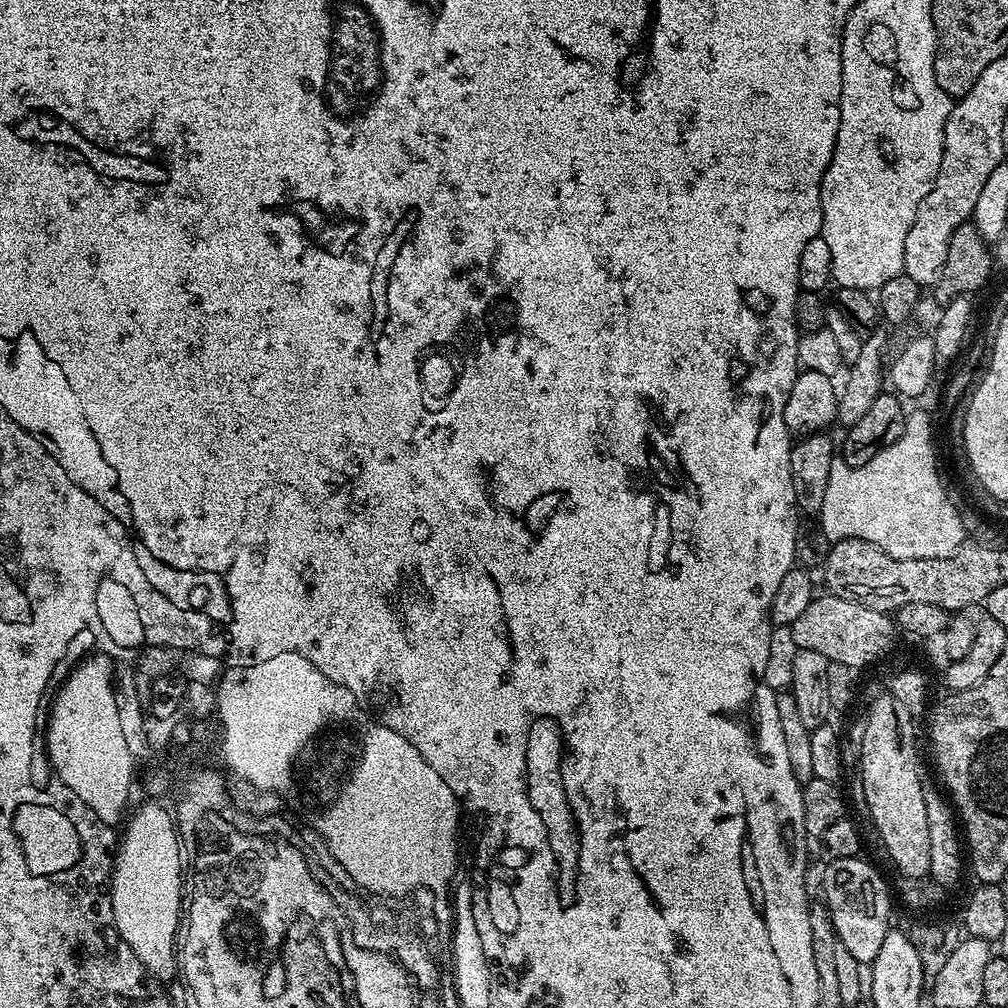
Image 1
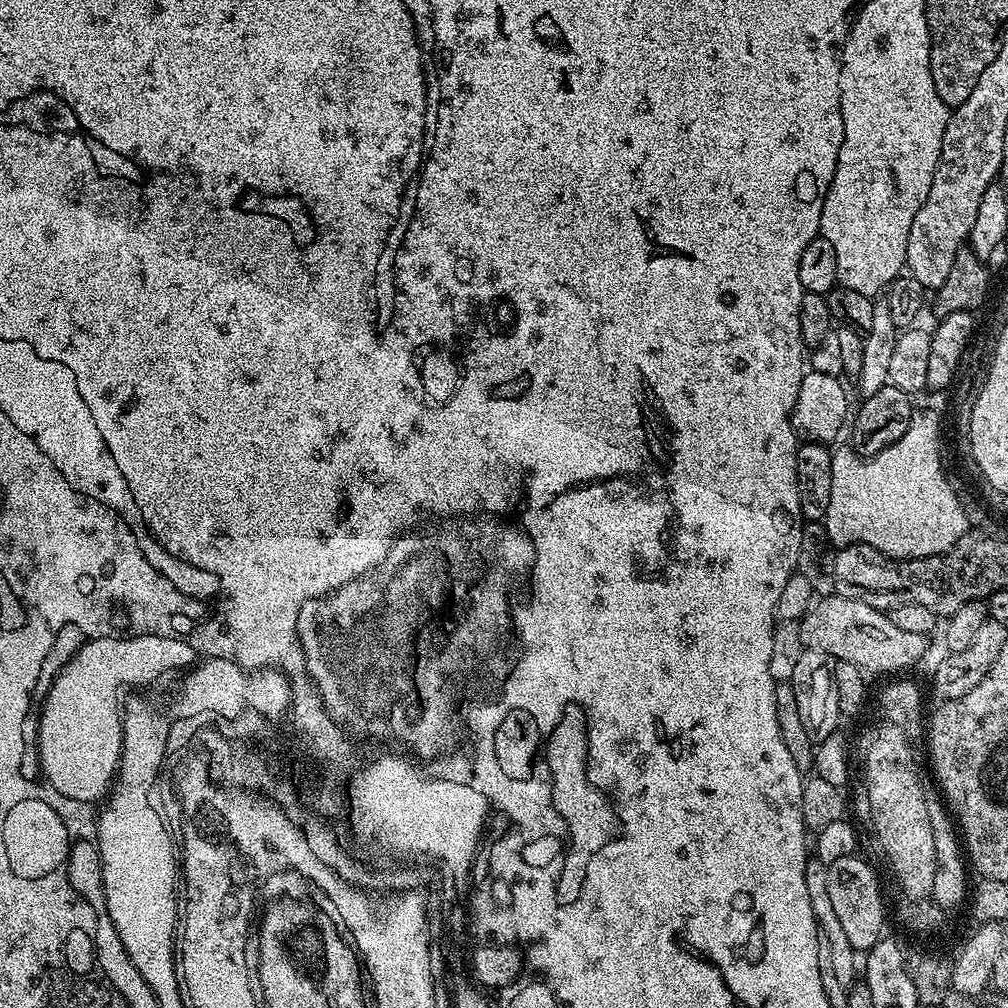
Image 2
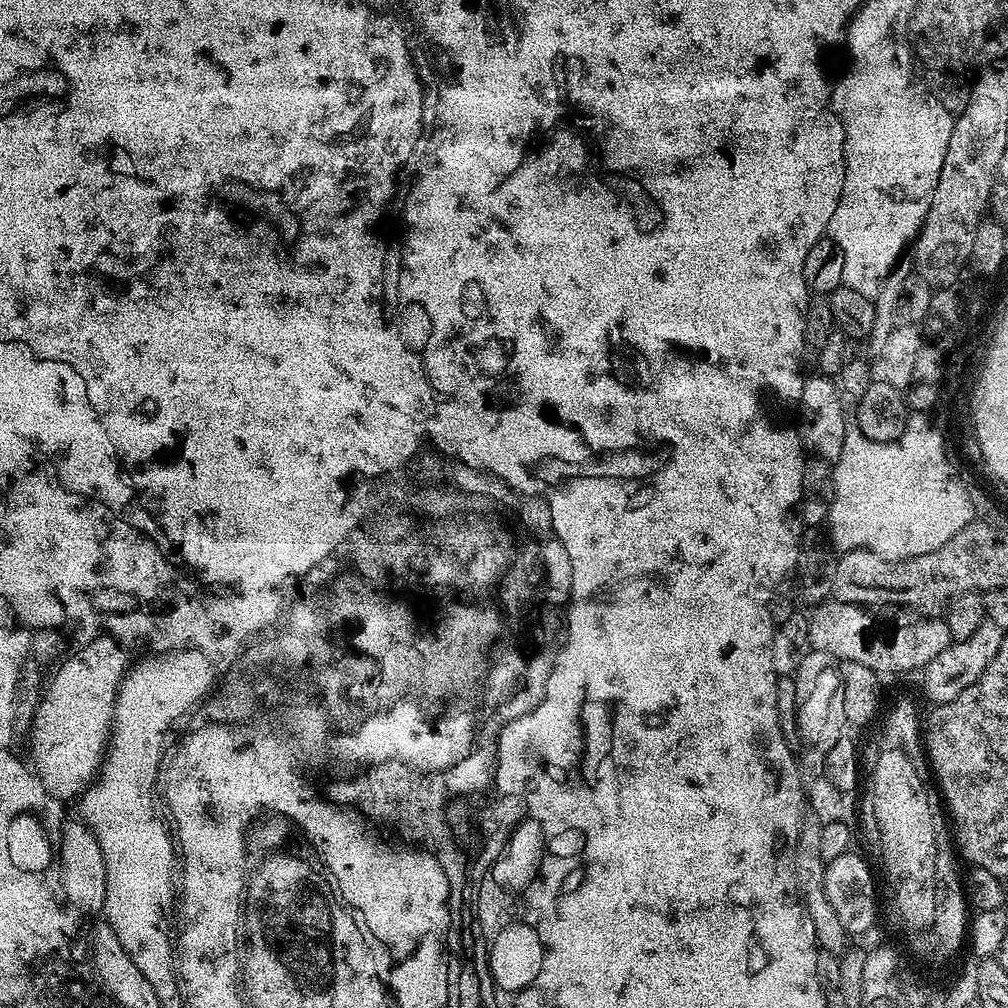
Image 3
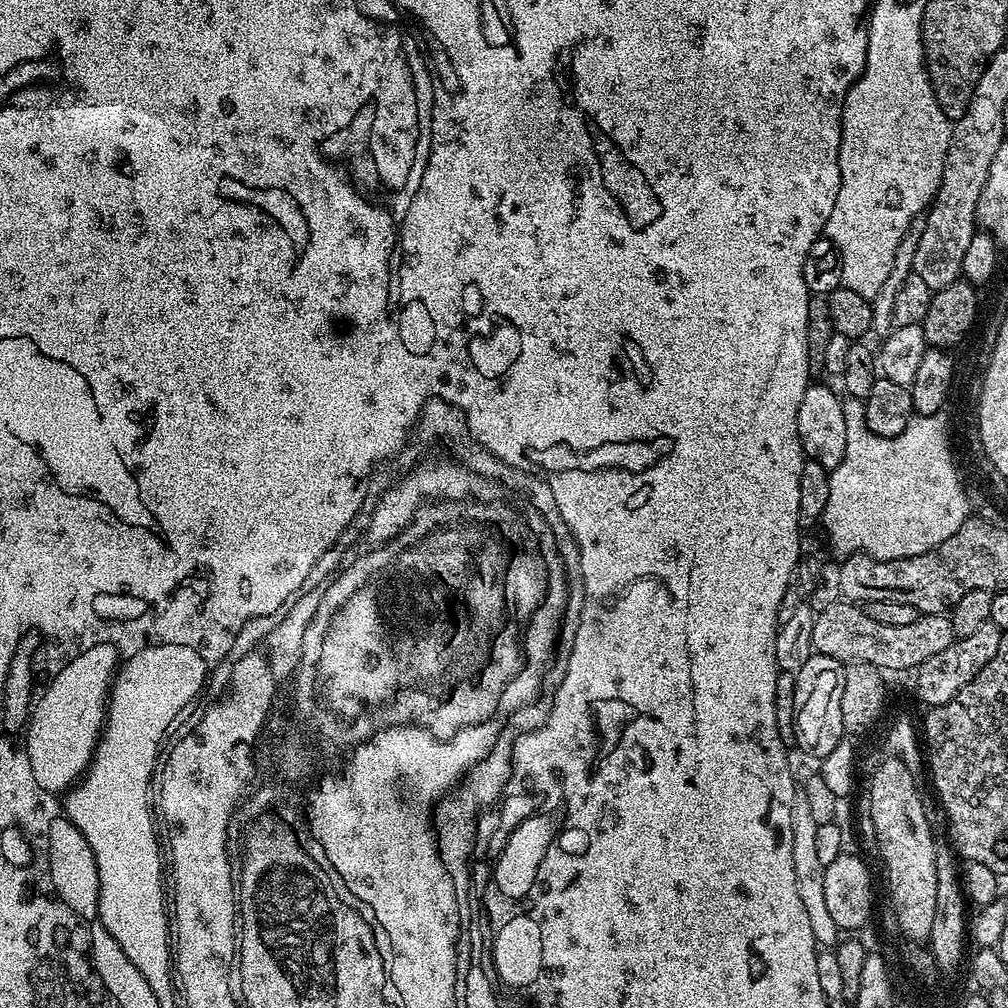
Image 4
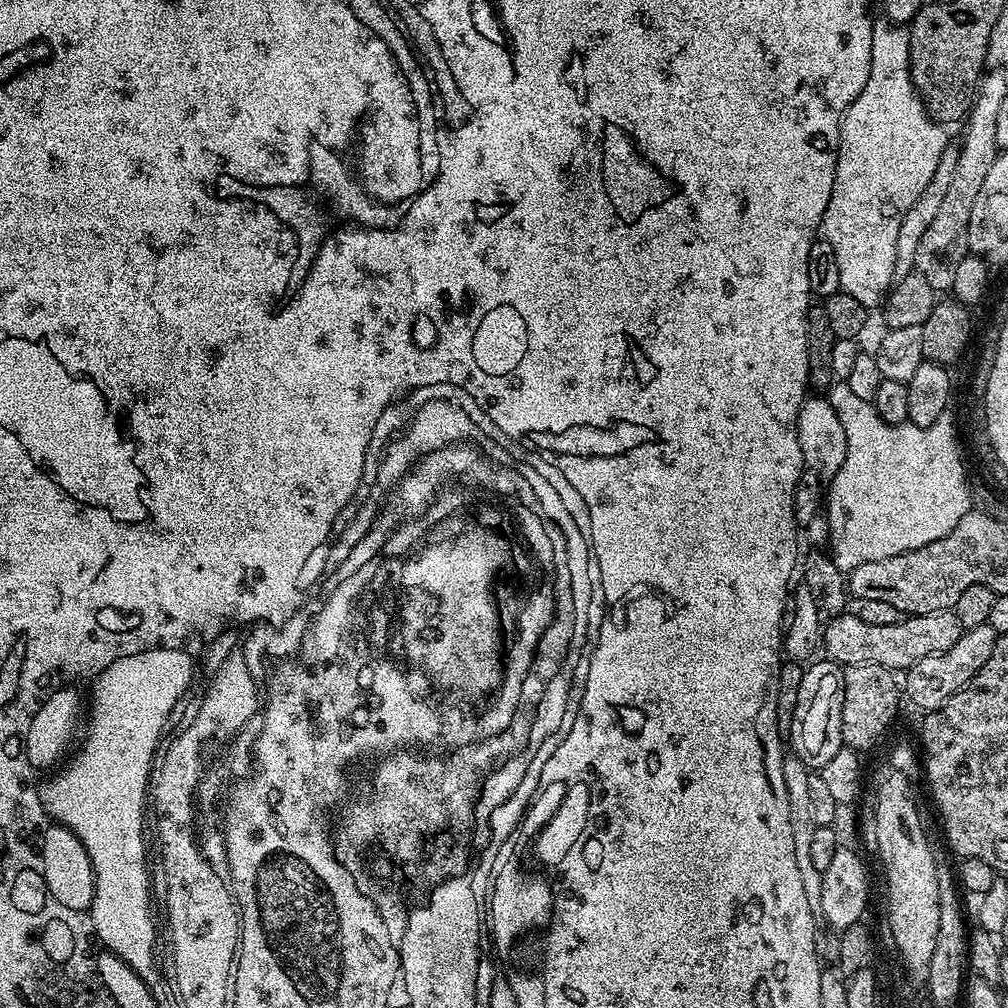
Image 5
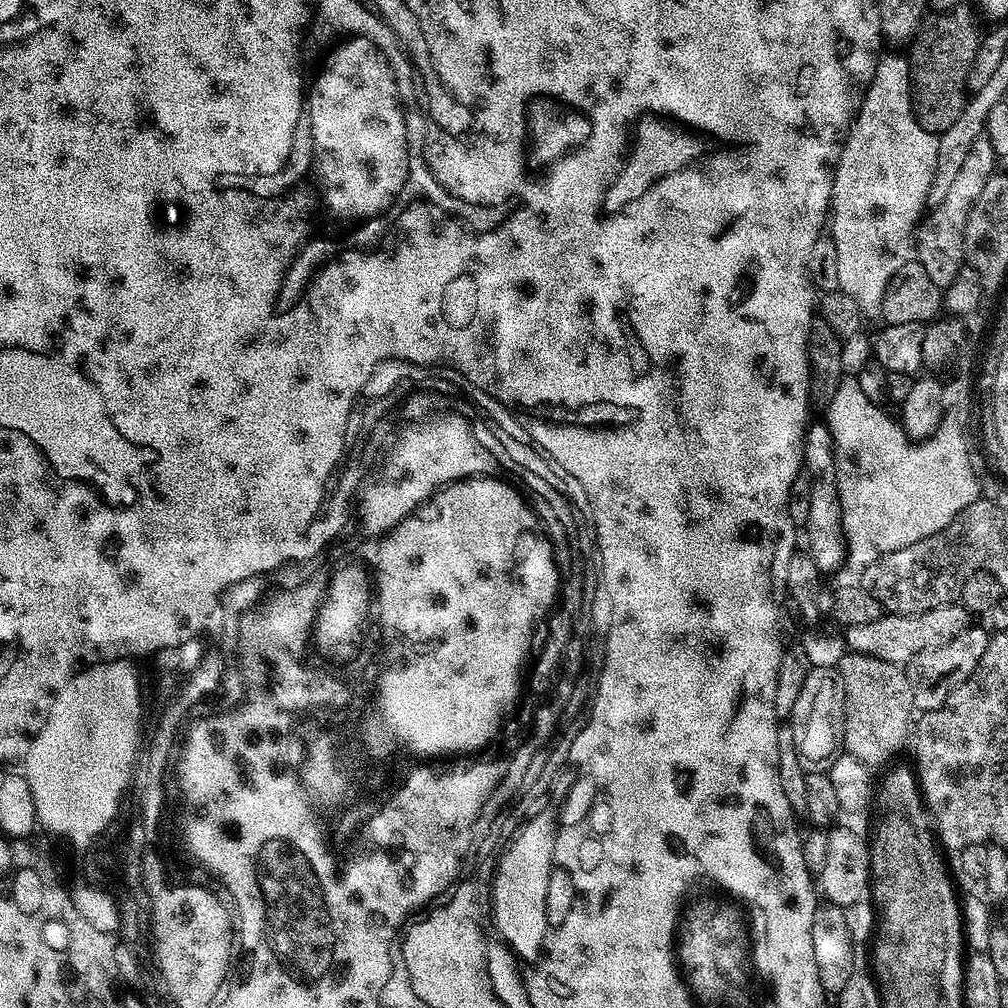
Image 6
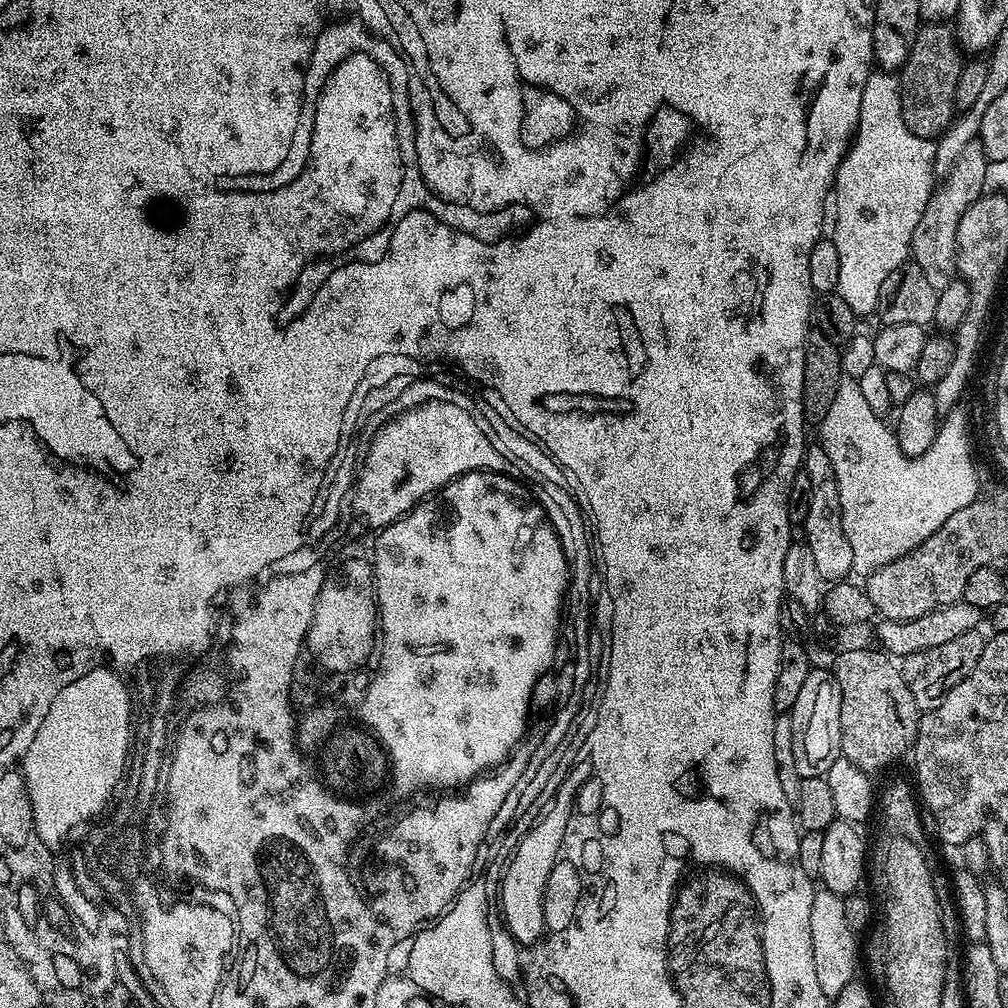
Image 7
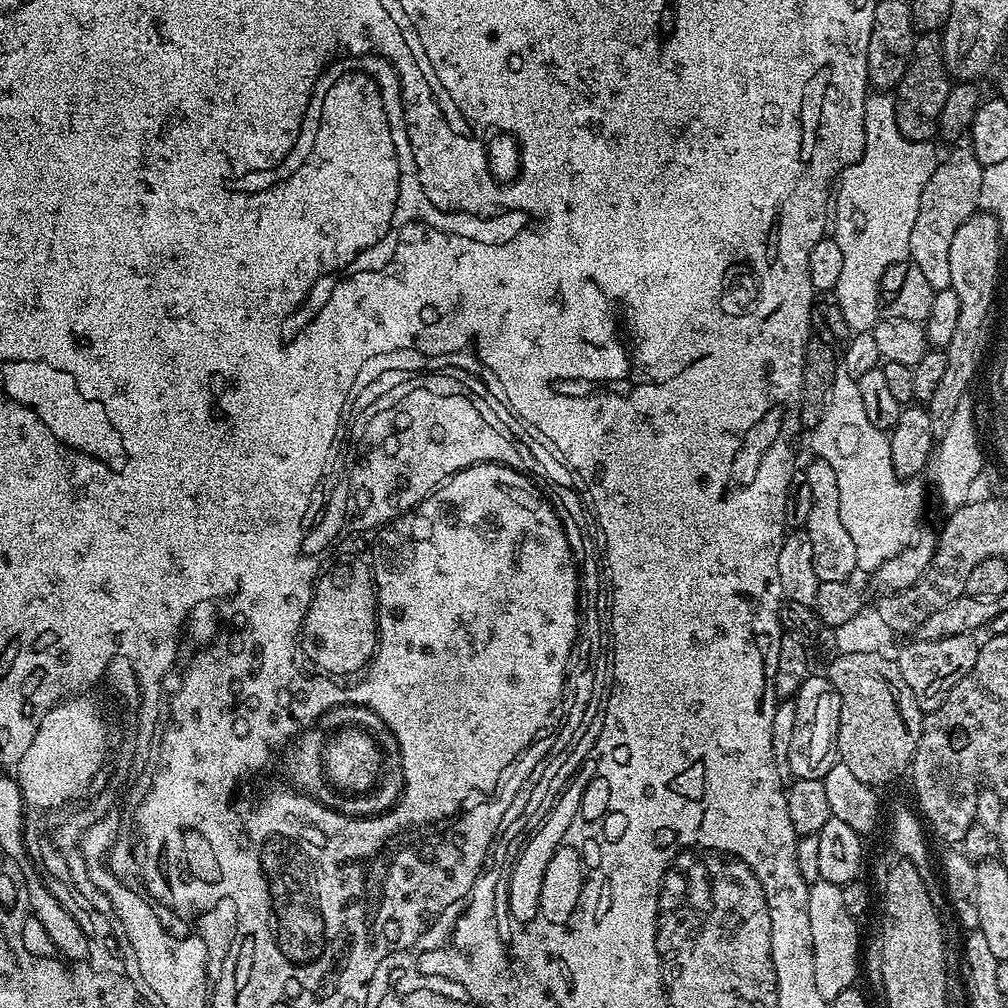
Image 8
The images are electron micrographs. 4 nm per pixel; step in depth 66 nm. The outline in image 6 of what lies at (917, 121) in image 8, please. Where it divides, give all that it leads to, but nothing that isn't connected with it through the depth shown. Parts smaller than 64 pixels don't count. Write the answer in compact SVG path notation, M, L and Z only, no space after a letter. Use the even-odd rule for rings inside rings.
M962 2L957 8L951 8L948 12L935 13L931 18L932 21L929 19L921 23L916 35L912 37L910 41L912 53L908 52L906 57L911 80L912 109L926 131L939 134L950 129L950 126L954 126L954 122L961 117L962 110L968 104L970 97L968 79L980 45L982 27L980 28L980 20L968 2Z

